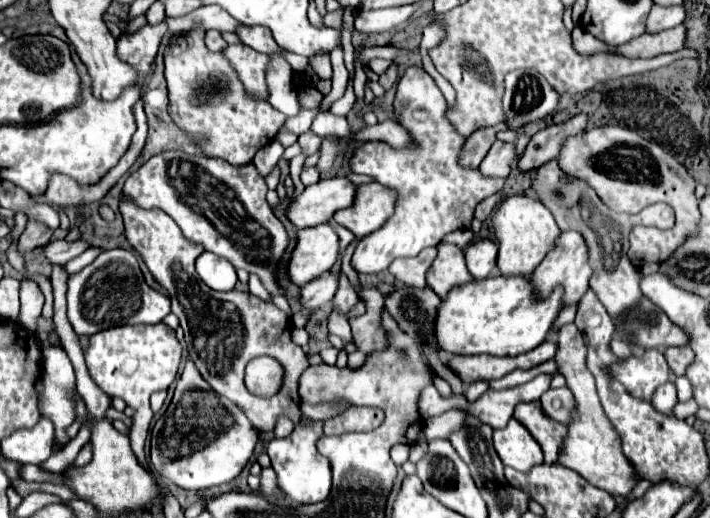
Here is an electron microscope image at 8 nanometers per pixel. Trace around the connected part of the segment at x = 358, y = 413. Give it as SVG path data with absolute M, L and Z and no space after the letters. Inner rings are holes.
M353 406L345 414L325 422L325 436L345 434L345 432L369 432L377 428L383 420L383 412L379 408Z

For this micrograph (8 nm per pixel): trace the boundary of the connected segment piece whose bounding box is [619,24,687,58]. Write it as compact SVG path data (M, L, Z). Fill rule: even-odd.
M679 24L669 30L639 36L637 40L631 40L629 44L623 44L619 48L621 48L621 54L629 58L653 58L665 52L683 50L685 42L687 42L687 28Z

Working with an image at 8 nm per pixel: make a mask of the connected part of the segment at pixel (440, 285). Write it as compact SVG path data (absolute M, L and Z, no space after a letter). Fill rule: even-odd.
M439 244L437 250L439 250L439 254L437 254L437 260L433 262L433 268L429 270L427 284L443 300L451 288L471 282L473 276L469 274L469 270L465 266L461 248L453 246L453 244Z

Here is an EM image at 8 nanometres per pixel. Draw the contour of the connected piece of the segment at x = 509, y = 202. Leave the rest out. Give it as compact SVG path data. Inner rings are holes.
M509 196L503 198L491 218L493 234L499 244L497 266L503 276L517 276L517 274L531 274L541 264L549 248L553 248L555 238L561 234L559 226L555 224L553 214L531 196Z

